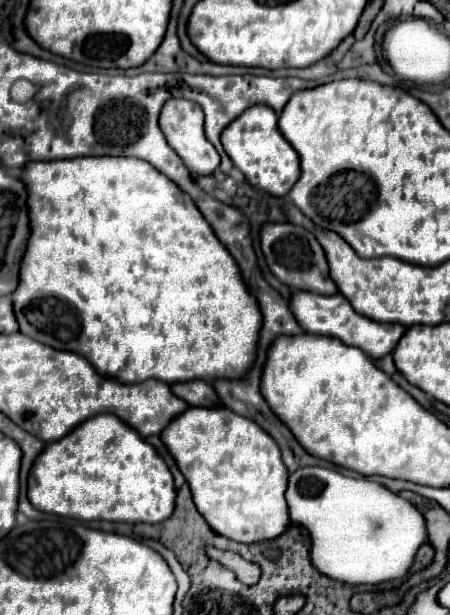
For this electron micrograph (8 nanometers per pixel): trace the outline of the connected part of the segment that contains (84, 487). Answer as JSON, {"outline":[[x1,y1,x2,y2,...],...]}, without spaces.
{"outline":[[98,414,58,442,44,446,28,474,28,500,34,508,74,518,158,524,174,510,174,480,158,452,114,414]]}

